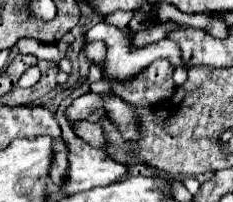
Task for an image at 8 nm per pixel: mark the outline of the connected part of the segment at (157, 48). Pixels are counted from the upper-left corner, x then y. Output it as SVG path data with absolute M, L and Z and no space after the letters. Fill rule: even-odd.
M103 21L97 23L97 25L89 31L89 35L87 35L91 41L93 41L93 39L101 39L101 41L105 41L105 45L107 45L107 61L105 61L105 73L103 73L103 75L105 75L105 79L107 79L108 82L123 83L123 81L129 81L131 77L135 77L139 71L143 71L143 69L145 69L151 61L155 61L155 59L168 58L174 68L183 66L181 51L175 42L165 38L145 47L134 49L132 47L133 38L130 35L129 29L119 29L119 27L107 25L107 23L103 23Z

